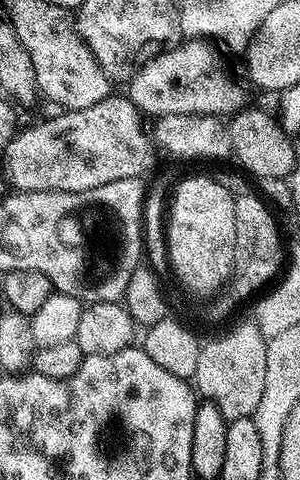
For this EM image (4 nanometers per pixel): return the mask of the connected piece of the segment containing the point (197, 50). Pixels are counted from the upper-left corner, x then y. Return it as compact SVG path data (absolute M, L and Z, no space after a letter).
M187 38L148 61L128 81L128 97L146 117L159 115L217 115L229 117L247 106L246 91L230 76L213 42Z

